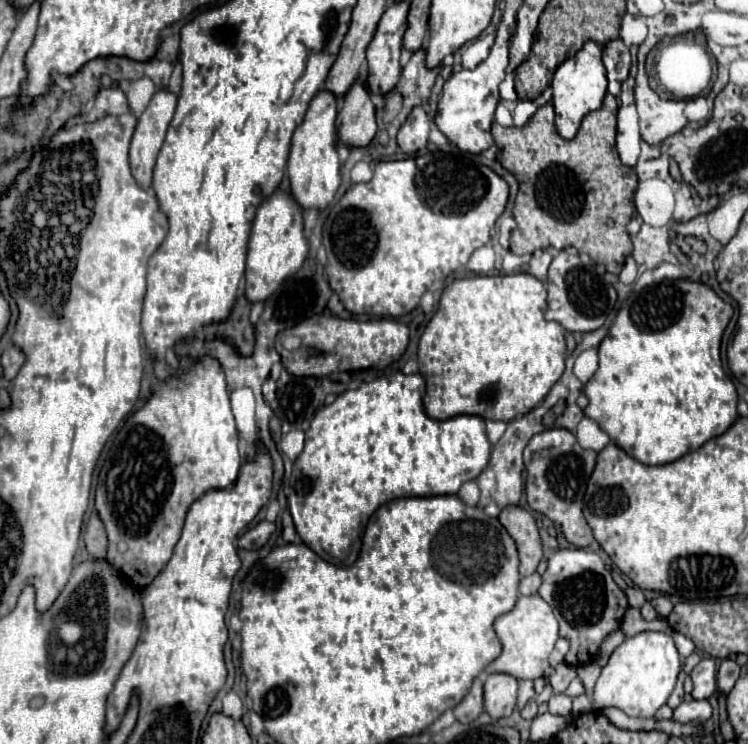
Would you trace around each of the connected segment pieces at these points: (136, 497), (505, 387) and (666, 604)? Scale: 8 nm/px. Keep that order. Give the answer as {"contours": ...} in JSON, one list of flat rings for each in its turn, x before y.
{"contours":[[[203,356,199,360,179,358,179,366,181,366,183,374,171,374,165,382,157,382,151,388,151,398,147,400,147,404,125,420,125,424,117,432,117,436,115,436,115,440,113,440,109,452,107,452,107,458,105,458,105,462,103,462,101,470,99,470,97,488,95,488,95,508,97,508,99,516,103,518,103,524,105,524,105,530,107,530,107,538,109,538,107,560,117,570,121,570,121,574,123,574,123,578,127,582,131,582,137,588,145,588,155,578,155,574,159,574,159,570,163,570,163,566,169,562,169,558,173,554,173,548,175,548,175,542,179,540,179,534,181,534,181,528,183,528,183,522,185,522,185,514,187,514,191,502,197,500,203,492,207,492,211,488,229,488,235,482,235,478,239,474,239,468,241,468,241,454,239,454,239,448,237,448,239,436,237,436,233,412,231,412,229,390,227,390,227,384,225,384,225,372,223,372,219,360,211,358,211,356]],[[525,272,509,274,509,276,469,276,469,278,453,280,443,290,439,308,433,314,433,318,429,320,423,336,419,338,419,372,423,374,423,378,427,382,427,392,423,396,423,406,425,406,427,416,435,418,435,420,449,420,453,416,471,414,471,416,481,416,487,420,509,422,509,420,533,410,547,396,547,390,551,390,551,386,561,378,561,374,565,370,565,350,567,348,565,348,563,328,557,322,547,322,545,310,547,310,547,290,545,290,543,282,539,282,535,276,525,274]],[[657,596,651,600,651,606,661,614,661,616,669,616,669,612,673,610,673,604,667,596]]]}

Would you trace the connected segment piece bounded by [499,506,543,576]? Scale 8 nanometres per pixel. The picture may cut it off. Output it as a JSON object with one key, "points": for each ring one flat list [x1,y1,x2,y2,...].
{"points":[[507,506,499,514,499,522,517,544,519,560,521,560,519,574,521,576,533,574,543,556,541,538,533,514,521,506]]}

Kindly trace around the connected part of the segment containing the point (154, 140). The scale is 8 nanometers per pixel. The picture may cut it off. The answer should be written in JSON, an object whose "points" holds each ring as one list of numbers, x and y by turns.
{"points":[[163,88,153,94,147,110,139,116,135,134,131,138,129,162,131,162,131,172,135,180,143,188,151,186,155,160,165,140,165,132,173,118,175,106,177,106,177,94]]}

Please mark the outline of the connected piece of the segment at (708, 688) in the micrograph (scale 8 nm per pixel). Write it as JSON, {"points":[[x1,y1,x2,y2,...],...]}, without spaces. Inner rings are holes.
{"points":[[703,658,691,672,691,680,693,680,693,698,709,698,715,692,715,672,717,672,717,664,713,658]]}

